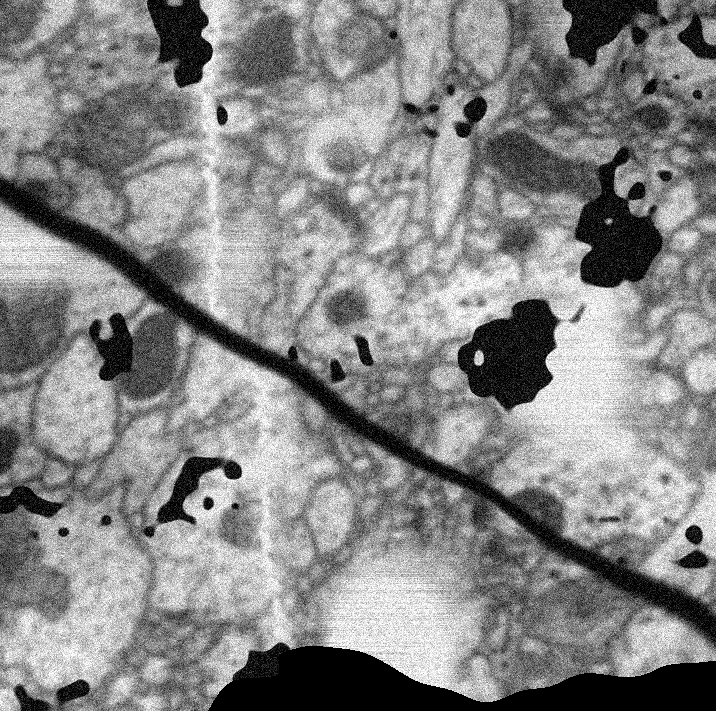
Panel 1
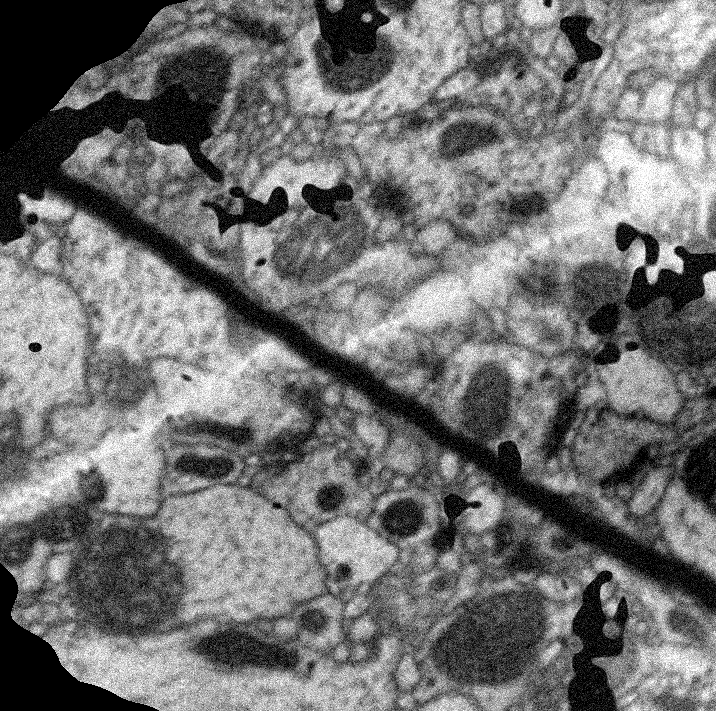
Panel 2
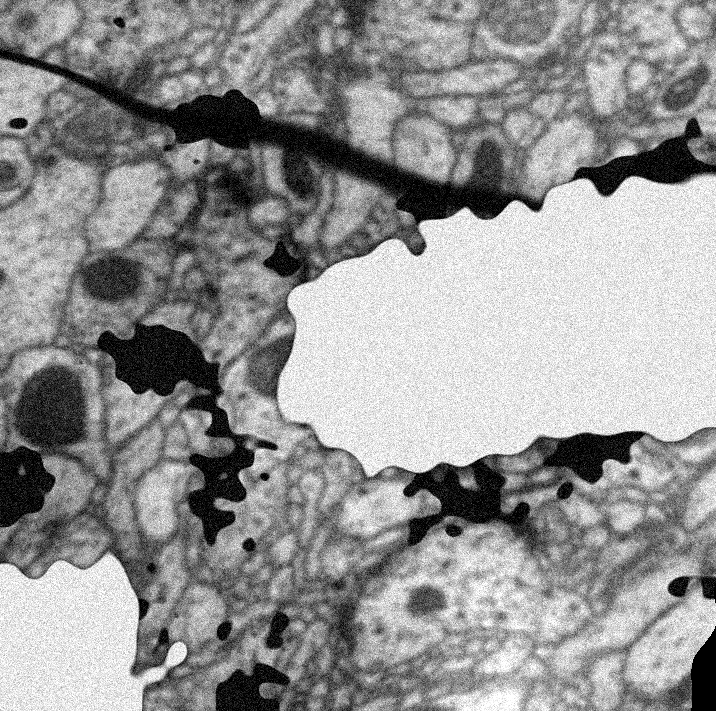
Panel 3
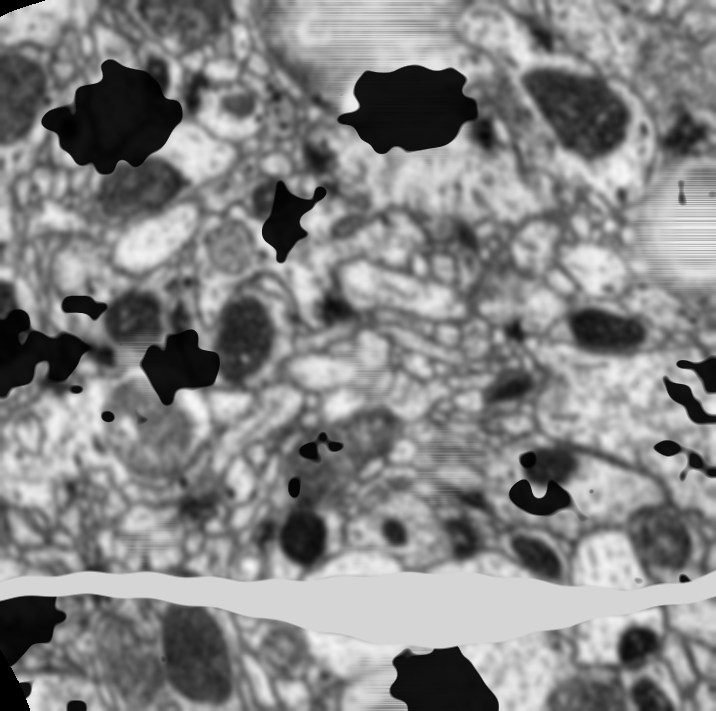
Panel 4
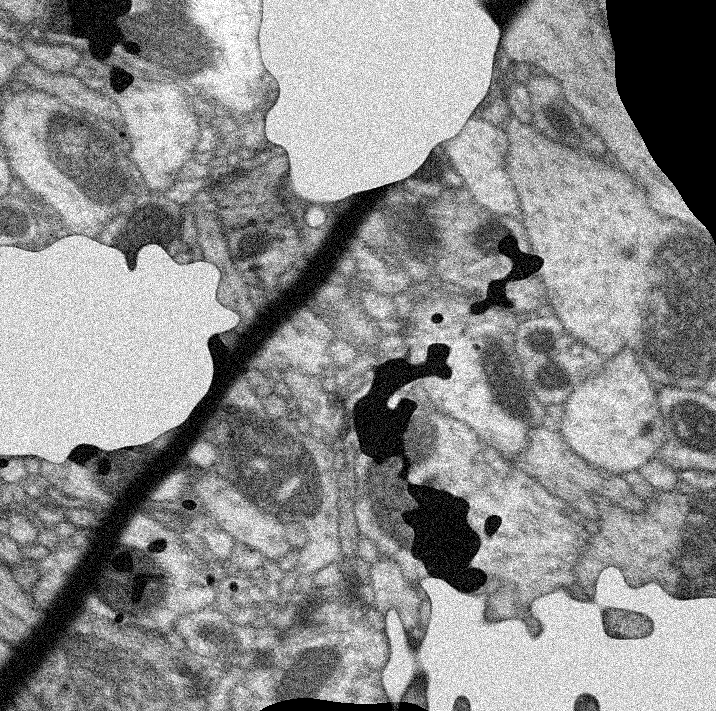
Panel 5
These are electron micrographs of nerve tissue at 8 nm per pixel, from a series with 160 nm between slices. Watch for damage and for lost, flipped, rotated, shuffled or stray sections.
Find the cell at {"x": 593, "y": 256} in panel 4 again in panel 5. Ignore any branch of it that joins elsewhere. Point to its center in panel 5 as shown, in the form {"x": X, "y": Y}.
{"x": 244, "y": 523}

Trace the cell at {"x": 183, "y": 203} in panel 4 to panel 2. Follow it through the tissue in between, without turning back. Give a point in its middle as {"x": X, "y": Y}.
{"x": 640, "y": 387}

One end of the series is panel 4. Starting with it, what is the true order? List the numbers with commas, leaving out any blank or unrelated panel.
4, 2, 5, 1, 3

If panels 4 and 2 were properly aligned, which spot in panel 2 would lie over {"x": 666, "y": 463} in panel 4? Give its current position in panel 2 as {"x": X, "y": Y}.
{"x": 142, "y": 328}

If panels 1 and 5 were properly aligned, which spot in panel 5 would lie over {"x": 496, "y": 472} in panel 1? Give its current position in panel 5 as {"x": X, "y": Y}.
{"x": 160, "y": 525}

